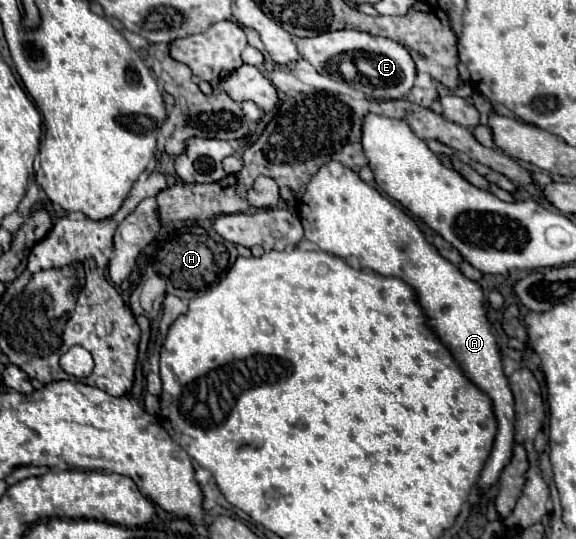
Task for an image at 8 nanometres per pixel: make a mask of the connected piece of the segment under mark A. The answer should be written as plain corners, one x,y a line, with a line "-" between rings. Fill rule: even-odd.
326,163
308,183
306,193
298,205
298,215
304,227
304,239
308,239
310,243
316,243
322,251
334,253
342,259
346,257
356,257
360,261
360,267
372,269
380,275
386,277
398,277
402,281
406,281
410,287
414,287
420,305
426,309
428,313
428,323
430,327
436,331
436,335
452,349
456,361
460,363
462,371
466,373
466,377
470,381
474,381
484,393
488,393
488,397
494,403
494,413
496,413
496,421
498,421
498,433
494,439
494,447
492,453
484,465
484,471
480,475
480,481
476,483
478,493
490,489
498,479
502,469
510,463
512,459
512,449
514,449
514,397
508,385
508,379
502,371
502,359
500,359
500,351
498,351
498,341
496,341
496,333
492,331
492,325
488,321
486,309
484,309
484,293
482,287
464,277
460,273
460,269
456,265
452,265
448,259
444,259
438,249
424,237
424,233
420,231
420,227
416,225
416,221
400,207
396,207
394,203
390,203
386,197
382,197
370,183
364,183
356,171
352,171
350,167
344,167
342,163

